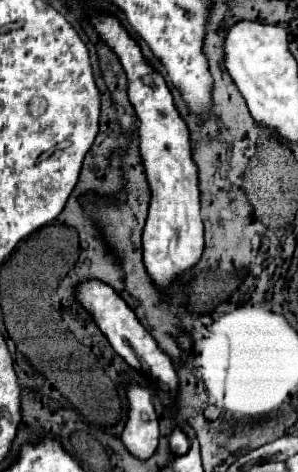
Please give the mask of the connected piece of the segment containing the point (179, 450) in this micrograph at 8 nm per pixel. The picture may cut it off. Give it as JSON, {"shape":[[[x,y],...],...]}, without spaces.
{"shape":[[[175,426],[171,436],[169,436],[169,446],[171,446],[171,454],[173,456],[183,456],[189,452],[191,440],[187,438],[187,434],[181,430],[181,426]]]}

